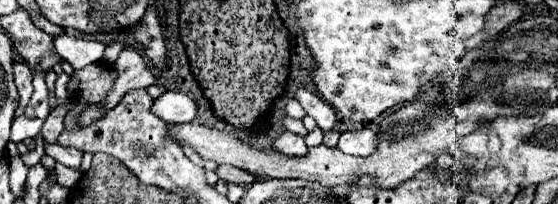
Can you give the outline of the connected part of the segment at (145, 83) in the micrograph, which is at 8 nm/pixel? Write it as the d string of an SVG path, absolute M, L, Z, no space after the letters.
M126 46L120 52L118 60L114 62L114 68L118 68L118 80L114 84L114 90L108 94L104 104L92 106L82 114L82 118L80 118L82 124L88 124L88 122L100 118L104 110L114 108L126 92L130 92L134 88L148 88L156 82L156 76L152 74L148 62L144 60L144 56L140 54L140 50L136 46Z

